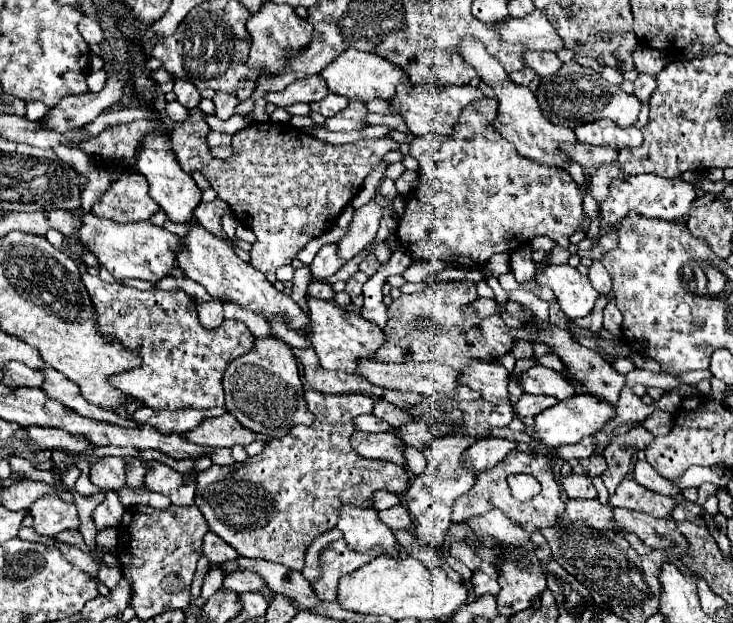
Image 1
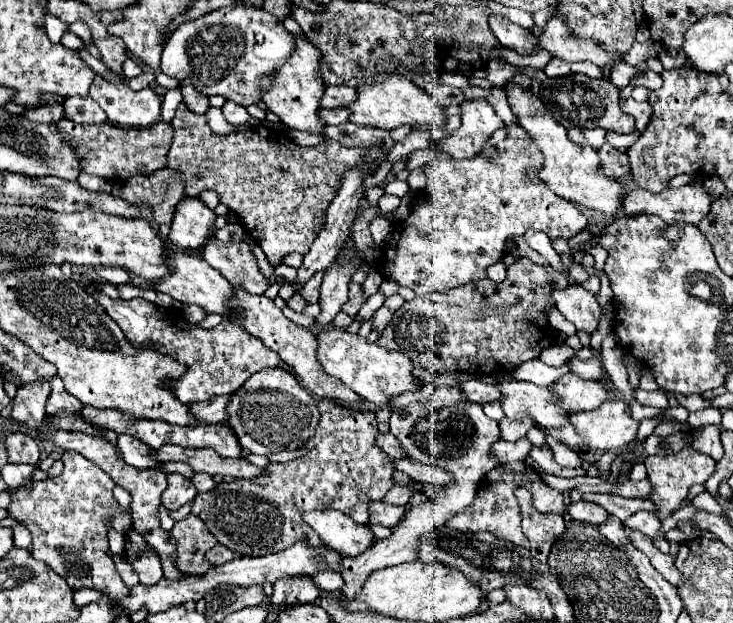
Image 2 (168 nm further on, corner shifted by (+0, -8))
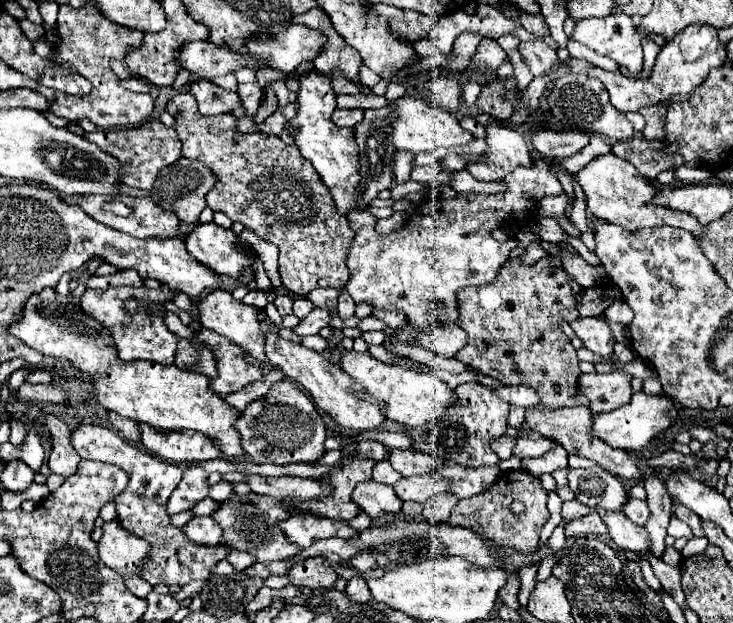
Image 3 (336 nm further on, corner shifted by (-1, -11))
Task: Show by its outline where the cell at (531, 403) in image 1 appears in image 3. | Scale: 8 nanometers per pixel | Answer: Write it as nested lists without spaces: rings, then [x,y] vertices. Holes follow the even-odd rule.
[[[507,428],[507,432],[503,434],[503,436],[499,436],[497,440],[493,440],[493,450],[499,454],[499,458],[501,460],[505,460],[505,458],[509,458],[511,456],[511,450],[513,450],[513,446],[515,446],[515,442],[517,442],[517,436],[521,434],[521,430],[517,430],[517,428]]]

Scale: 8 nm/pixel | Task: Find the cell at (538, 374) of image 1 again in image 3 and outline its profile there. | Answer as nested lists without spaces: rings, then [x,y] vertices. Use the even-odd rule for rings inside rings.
[[[615,370],[611,374],[579,374],[577,390],[589,398],[593,414],[611,412],[631,400],[631,376]]]

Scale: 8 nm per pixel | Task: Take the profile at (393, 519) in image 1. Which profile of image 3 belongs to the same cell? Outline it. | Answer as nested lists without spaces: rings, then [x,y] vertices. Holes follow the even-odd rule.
[[[361,482],[353,492],[353,500],[363,508],[369,518],[389,518],[401,512],[403,502],[397,498],[391,486],[379,482]]]

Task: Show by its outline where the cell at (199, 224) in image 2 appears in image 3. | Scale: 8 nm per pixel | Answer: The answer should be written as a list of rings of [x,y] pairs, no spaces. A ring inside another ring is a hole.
[[[215,222],[197,224],[195,230],[185,236],[185,246],[187,252],[209,270],[237,278],[239,270],[245,268],[247,274],[241,276],[241,282],[249,284],[253,280],[251,250],[241,246],[233,232]]]

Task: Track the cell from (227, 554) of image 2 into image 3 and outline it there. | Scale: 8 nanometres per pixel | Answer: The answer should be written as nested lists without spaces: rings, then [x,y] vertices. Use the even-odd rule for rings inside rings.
[[[229,548],[229,554],[227,554],[227,562],[235,568],[235,570],[245,570],[247,566],[251,566],[255,562],[255,558],[247,552],[241,552],[241,550],[233,550]]]

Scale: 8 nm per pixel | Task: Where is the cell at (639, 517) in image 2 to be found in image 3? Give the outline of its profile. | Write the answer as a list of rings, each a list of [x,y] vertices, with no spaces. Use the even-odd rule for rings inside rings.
[[[629,498],[625,508],[623,508],[623,514],[627,518],[631,518],[635,524],[639,526],[645,526],[647,520],[649,520],[649,508],[647,508],[647,502],[645,500],[637,500],[637,498]]]

